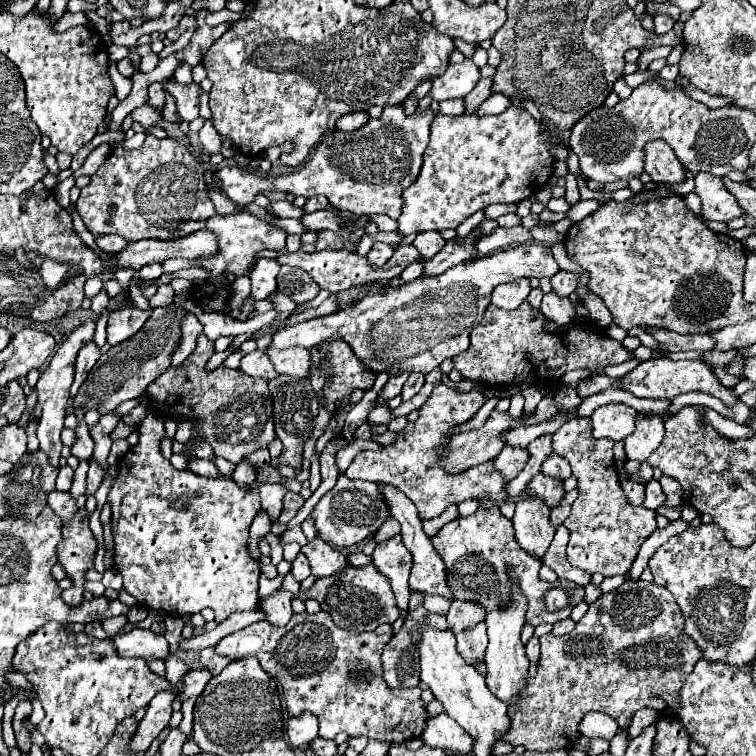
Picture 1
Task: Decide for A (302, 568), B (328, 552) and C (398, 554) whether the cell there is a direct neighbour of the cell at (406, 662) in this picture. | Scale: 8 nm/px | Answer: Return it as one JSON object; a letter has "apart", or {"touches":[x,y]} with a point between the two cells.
{"A":"apart","B":"apart","C":{"touches":[408,603]}}

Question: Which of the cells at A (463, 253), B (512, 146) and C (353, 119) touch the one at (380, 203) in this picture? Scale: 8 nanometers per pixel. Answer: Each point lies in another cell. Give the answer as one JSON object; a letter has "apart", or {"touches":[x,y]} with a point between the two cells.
{"A":"apart","B":{"touches":[420,168]},"C":{"touches":[354,130]}}

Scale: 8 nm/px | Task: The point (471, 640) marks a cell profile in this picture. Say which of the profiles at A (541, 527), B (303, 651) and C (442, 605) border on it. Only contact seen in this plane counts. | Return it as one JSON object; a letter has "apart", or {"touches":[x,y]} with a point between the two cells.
{"A":"apart","B":"apart","C":"apart"}

